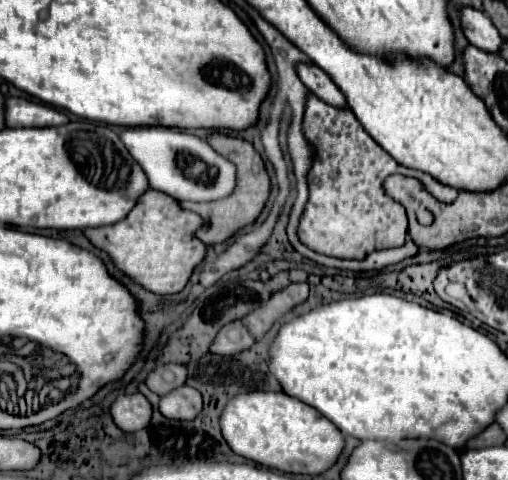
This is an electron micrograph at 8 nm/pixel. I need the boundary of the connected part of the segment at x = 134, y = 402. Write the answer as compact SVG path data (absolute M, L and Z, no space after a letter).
M122 394L110 406L110 414L116 426L124 432L134 432L150 422L152 406L142 394Z

